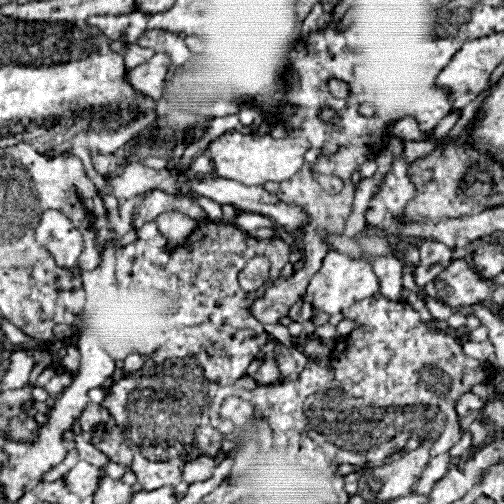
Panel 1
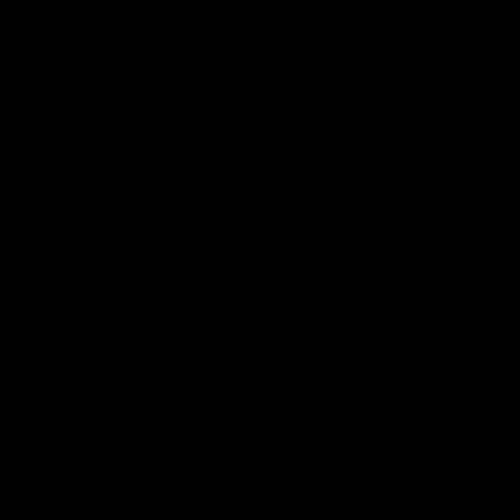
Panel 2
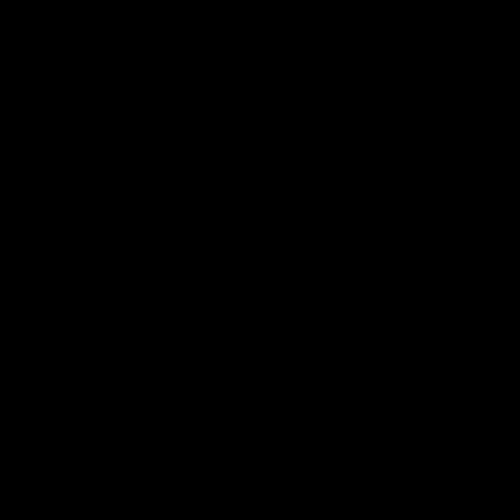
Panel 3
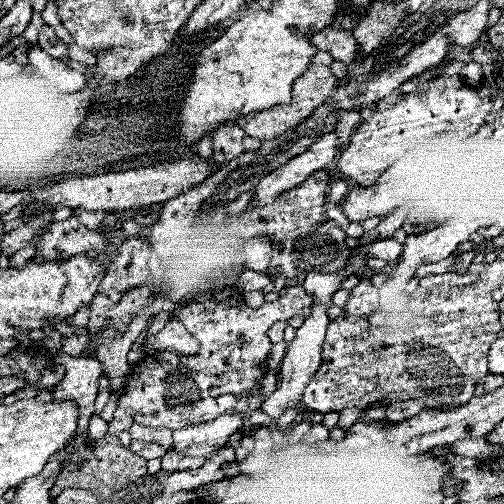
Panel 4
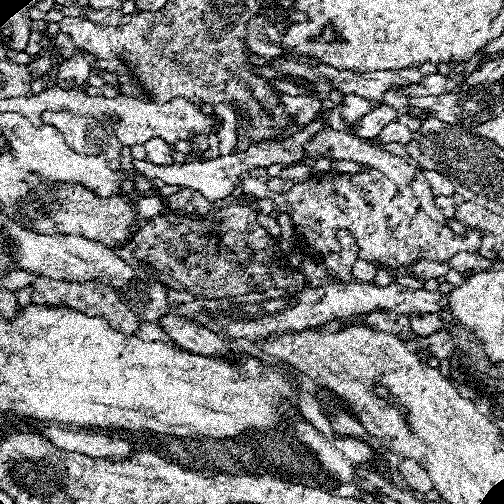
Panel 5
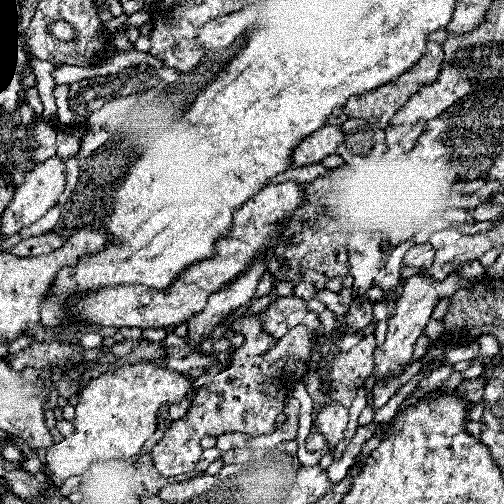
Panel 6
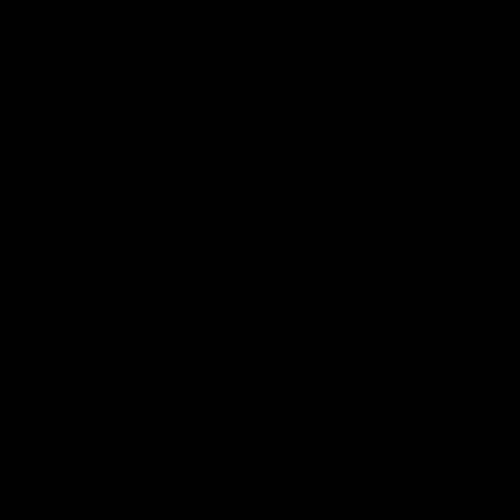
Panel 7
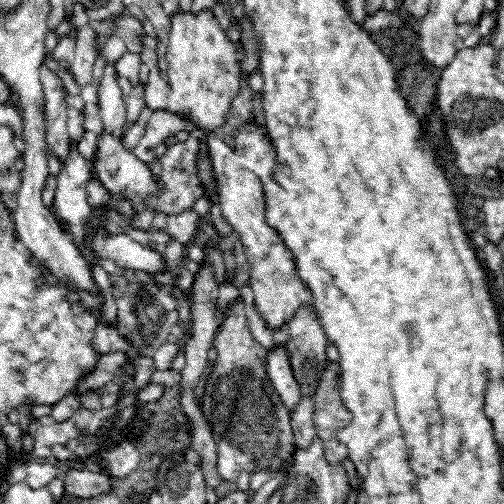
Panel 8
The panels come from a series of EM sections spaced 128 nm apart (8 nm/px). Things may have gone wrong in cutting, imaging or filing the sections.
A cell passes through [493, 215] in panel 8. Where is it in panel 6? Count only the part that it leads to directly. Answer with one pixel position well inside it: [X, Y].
[218, 33]

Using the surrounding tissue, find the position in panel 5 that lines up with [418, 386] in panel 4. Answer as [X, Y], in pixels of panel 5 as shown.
[241, 39]

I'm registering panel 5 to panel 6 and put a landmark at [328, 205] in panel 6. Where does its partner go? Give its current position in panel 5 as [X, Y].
[209, 277]

